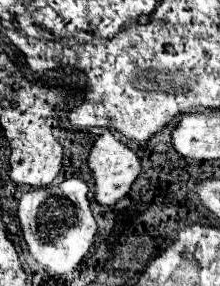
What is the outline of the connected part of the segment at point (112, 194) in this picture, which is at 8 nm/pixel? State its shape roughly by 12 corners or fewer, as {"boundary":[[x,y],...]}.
{"boundary":[[111,131],[95,139],[95,199],[115,205],[141,173],[139,155]]}

